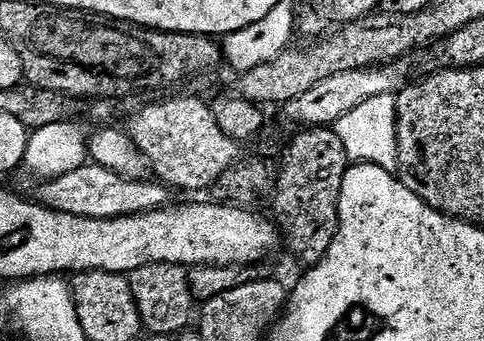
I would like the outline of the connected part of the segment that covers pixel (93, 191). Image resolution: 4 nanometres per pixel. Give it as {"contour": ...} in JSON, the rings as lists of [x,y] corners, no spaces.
{"contour":[[[87,162],[71,174],[42,183],[40,203],[63,214],[75,214],[79,218],[123,218],[138,216],[144,212],[154,212],[170,203],[170,189],[160,182],[148,180],[128,180],[98,164]]]}

